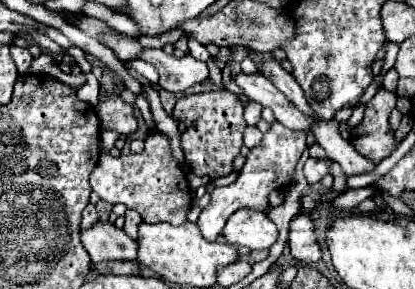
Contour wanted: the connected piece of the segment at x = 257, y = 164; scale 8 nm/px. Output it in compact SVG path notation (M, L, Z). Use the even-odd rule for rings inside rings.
M277 121L271 124L269 132L263 136L261 144L249 150L247 162L241 168L237 180L229 186L215 188L211 192L211 202L203 208L203 212L197 220L201 234L207 240L217 240L217 236L223 232L227 218L233 212L237 212L241 208L253 208L253 210L261 210L261 212L267 210L267 196L273 190L285 192L287 186L291 186L297 162L306 148L306 135L304 133L292 132Z

